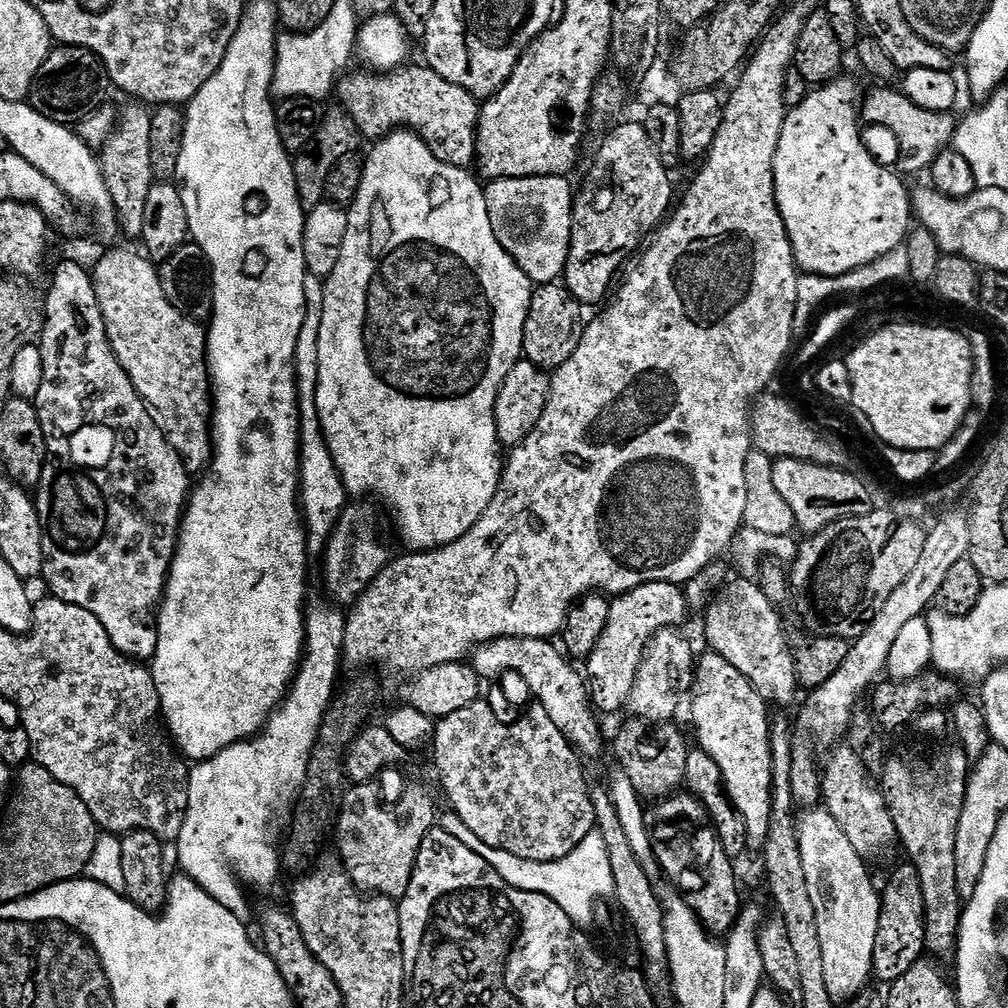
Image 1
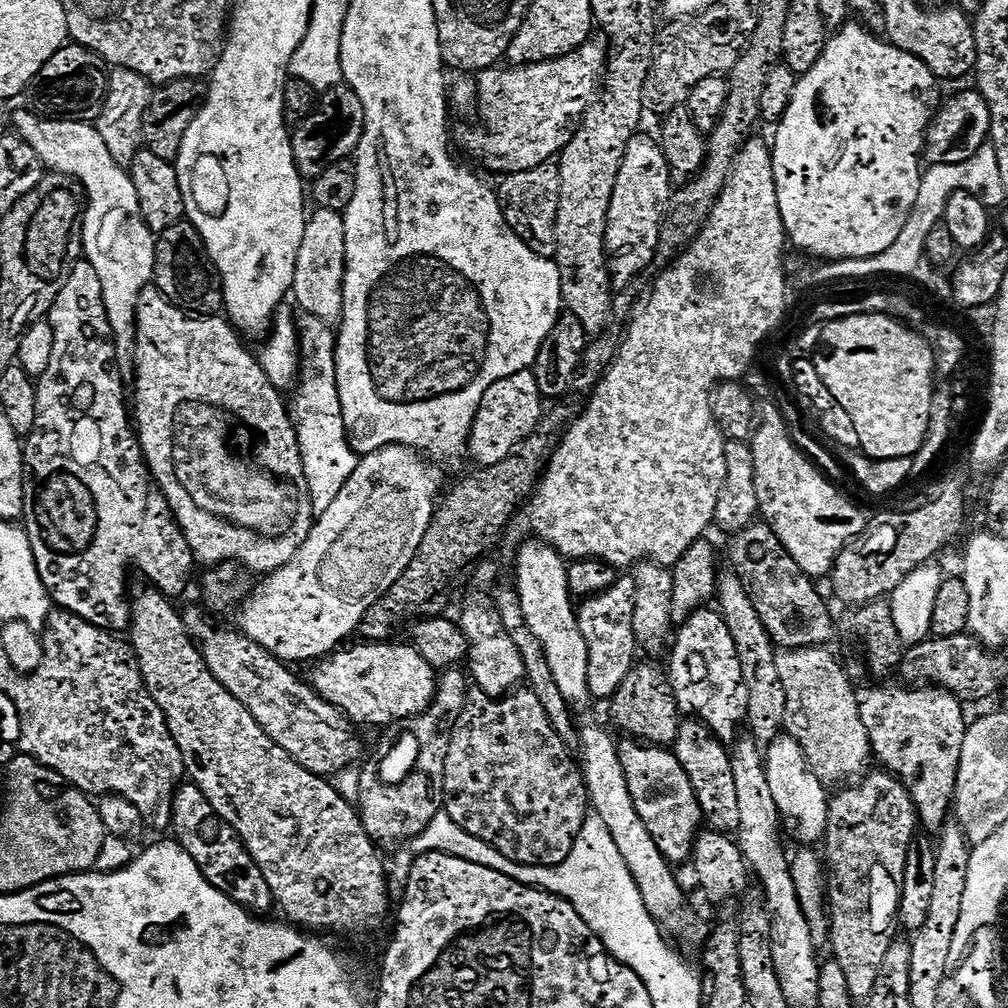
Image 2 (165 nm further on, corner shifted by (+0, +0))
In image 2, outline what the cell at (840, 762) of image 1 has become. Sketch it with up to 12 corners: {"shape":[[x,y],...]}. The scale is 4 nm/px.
{"shape":[[824,646],[780,651],[787,735],[824,785],[870,745],[857,689]]}

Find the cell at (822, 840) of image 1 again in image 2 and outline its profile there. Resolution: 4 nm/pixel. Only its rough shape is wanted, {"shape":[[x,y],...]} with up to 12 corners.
{"shape":[[781,734],[763,761],[783,827],[804,846],[827,830],[829,789]]}

